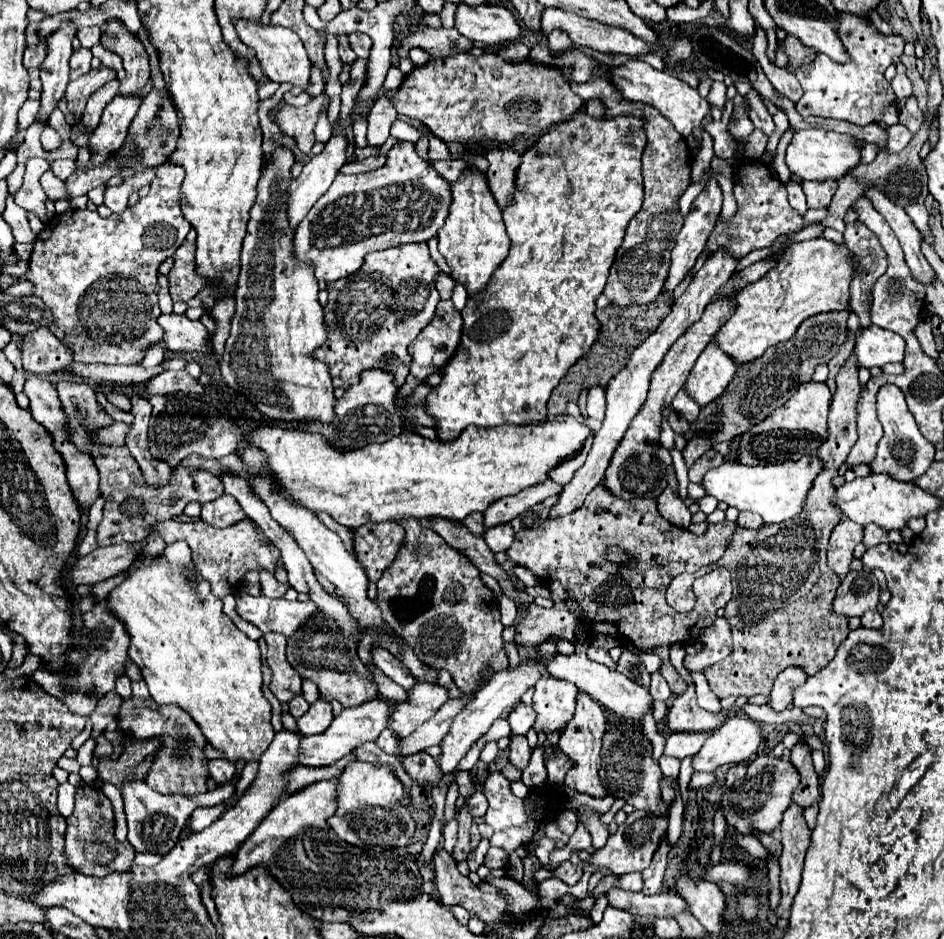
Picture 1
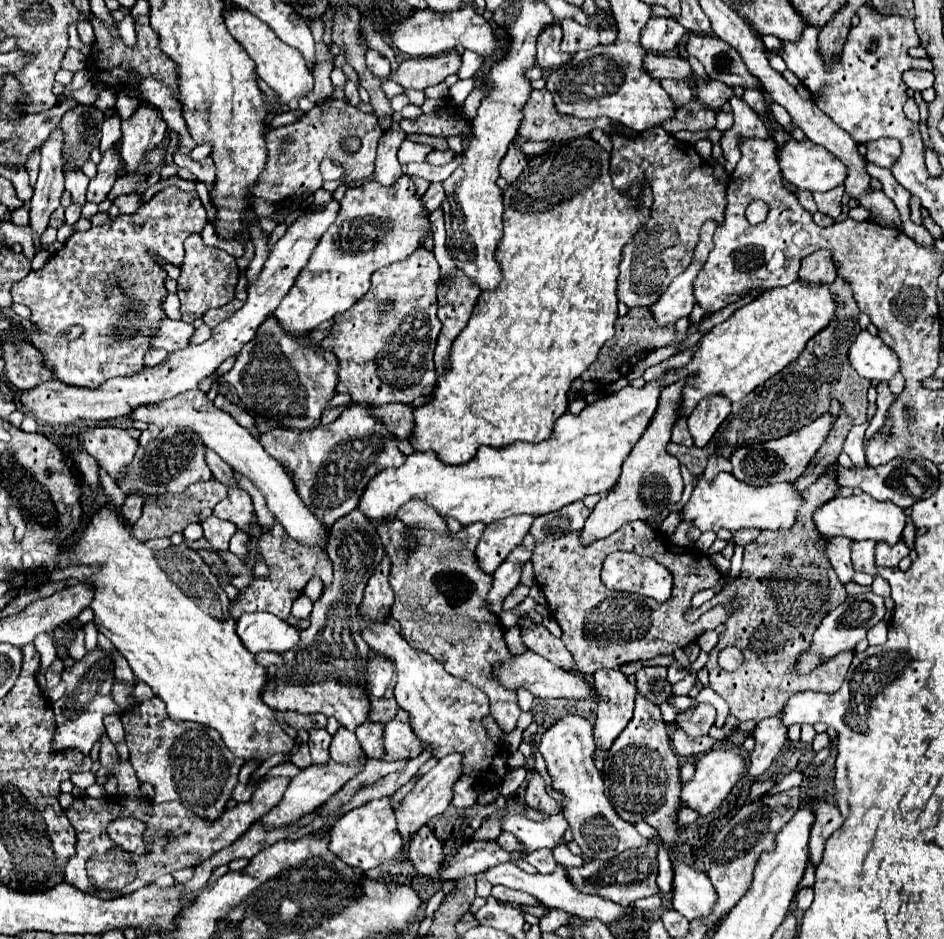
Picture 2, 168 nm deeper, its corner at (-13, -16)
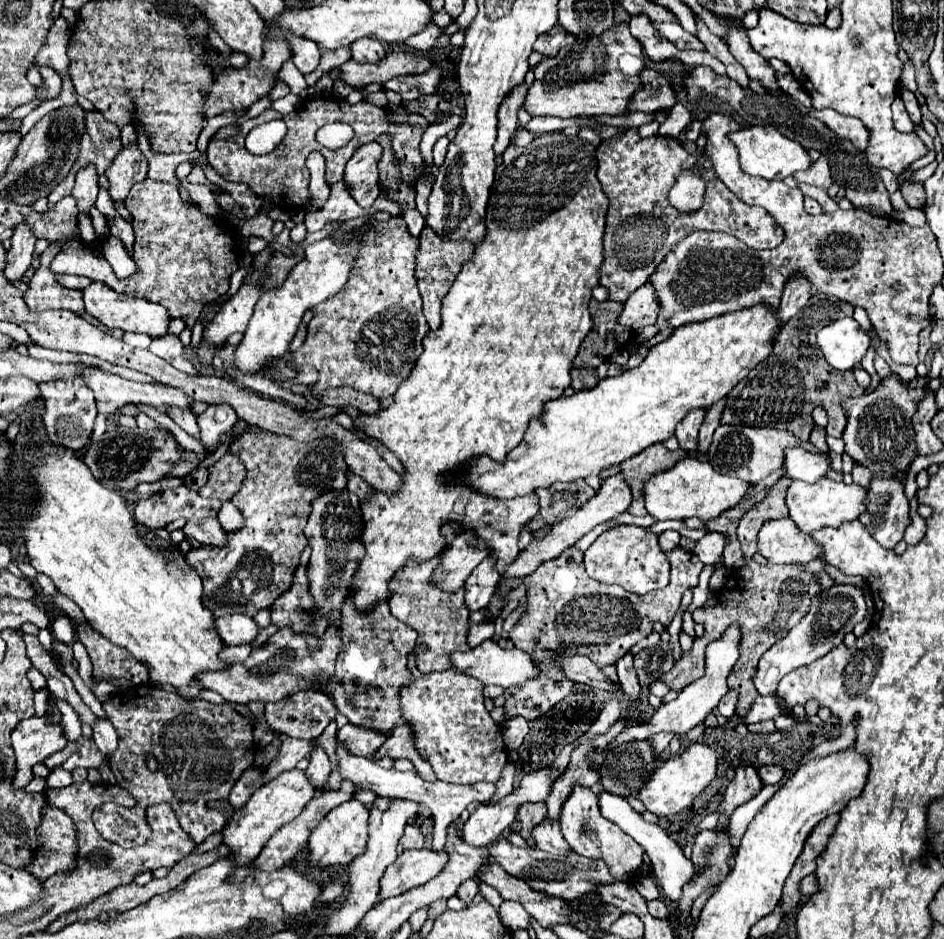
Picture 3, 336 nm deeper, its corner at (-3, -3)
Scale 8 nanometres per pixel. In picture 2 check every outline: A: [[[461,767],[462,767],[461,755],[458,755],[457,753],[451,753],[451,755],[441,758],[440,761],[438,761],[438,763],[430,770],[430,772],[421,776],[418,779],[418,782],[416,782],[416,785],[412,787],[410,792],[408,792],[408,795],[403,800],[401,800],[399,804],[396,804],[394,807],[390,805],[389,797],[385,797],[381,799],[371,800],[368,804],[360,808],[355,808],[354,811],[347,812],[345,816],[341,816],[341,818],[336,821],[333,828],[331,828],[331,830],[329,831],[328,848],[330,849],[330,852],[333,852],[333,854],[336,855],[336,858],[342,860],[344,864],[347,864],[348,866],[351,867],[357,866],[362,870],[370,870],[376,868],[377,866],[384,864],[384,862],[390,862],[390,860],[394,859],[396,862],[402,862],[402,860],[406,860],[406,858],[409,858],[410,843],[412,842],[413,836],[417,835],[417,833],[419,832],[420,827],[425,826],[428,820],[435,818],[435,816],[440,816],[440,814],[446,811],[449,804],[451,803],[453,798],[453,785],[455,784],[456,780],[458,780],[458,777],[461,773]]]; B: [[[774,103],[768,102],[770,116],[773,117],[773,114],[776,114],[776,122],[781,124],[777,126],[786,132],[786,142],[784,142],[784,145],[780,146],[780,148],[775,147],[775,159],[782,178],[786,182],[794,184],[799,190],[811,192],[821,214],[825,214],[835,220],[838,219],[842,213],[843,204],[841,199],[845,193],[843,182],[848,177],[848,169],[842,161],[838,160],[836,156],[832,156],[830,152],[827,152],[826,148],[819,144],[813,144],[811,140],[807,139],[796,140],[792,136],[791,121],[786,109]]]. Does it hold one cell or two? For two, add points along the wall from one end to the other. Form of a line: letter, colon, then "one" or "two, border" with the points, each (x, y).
A: two, border (393, 807), (392, 813), (396, 821), (396, 830), (402, 840), (395, 858)
B: two, border (842, 185), (836, 185), (825, 191), (811, 192)

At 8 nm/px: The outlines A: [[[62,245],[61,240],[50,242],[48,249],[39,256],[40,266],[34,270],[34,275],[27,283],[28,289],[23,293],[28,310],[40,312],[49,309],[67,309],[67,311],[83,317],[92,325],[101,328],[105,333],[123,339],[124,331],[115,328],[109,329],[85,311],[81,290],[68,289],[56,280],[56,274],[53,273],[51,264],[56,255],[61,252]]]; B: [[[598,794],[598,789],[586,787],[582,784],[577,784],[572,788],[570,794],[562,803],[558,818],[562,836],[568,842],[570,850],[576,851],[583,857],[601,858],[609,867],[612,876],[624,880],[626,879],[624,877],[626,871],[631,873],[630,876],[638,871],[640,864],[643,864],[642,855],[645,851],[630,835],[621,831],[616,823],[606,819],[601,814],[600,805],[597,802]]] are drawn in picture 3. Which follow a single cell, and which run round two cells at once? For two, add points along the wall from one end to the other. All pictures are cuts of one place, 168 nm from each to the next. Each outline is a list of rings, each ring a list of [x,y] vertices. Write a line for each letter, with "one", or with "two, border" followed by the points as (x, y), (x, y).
A: one
B: one

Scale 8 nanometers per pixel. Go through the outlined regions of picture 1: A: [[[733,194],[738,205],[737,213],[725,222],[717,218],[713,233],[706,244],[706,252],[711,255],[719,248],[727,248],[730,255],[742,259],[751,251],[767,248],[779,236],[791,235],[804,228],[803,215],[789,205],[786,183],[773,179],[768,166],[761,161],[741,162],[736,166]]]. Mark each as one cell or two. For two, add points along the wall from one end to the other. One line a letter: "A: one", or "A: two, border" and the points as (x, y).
A: one

